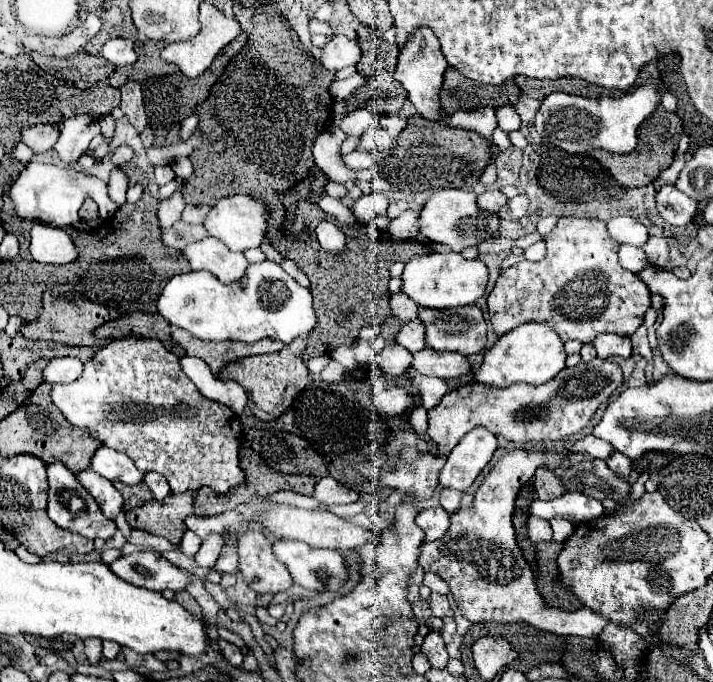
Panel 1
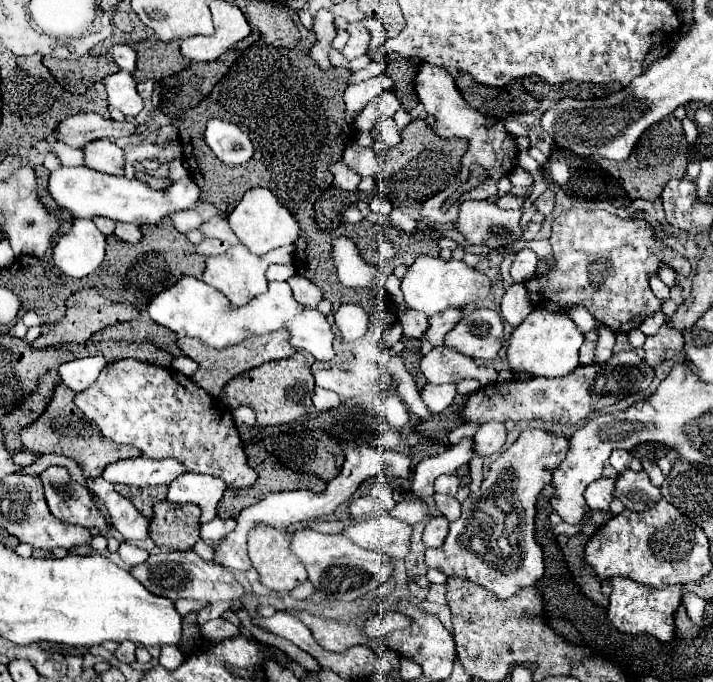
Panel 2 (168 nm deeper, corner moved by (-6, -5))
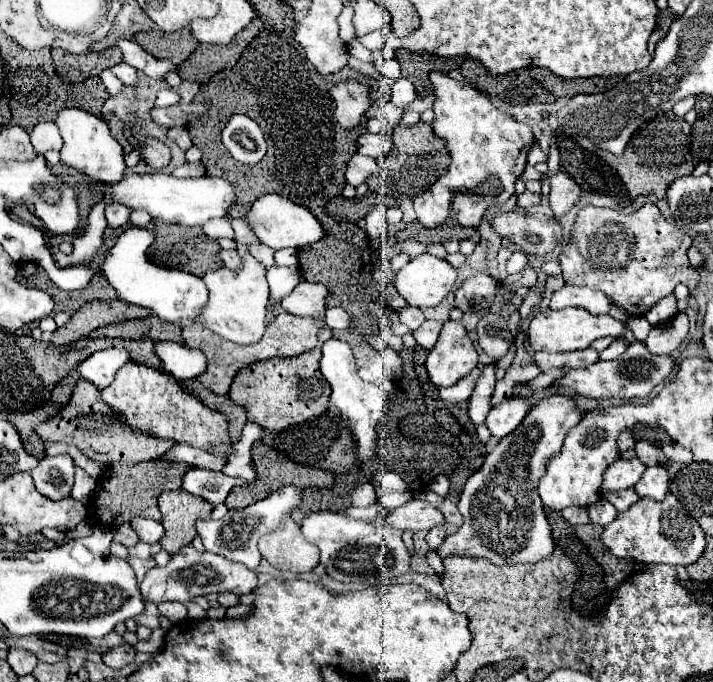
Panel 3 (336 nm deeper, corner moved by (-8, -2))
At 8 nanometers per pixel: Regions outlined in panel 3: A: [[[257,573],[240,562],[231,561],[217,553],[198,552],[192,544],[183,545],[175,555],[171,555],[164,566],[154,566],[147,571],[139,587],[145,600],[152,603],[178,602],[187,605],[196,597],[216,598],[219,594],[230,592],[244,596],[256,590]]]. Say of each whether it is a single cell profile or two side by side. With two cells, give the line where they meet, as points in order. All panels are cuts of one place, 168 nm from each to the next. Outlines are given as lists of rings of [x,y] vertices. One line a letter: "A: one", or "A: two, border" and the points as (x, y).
A: one

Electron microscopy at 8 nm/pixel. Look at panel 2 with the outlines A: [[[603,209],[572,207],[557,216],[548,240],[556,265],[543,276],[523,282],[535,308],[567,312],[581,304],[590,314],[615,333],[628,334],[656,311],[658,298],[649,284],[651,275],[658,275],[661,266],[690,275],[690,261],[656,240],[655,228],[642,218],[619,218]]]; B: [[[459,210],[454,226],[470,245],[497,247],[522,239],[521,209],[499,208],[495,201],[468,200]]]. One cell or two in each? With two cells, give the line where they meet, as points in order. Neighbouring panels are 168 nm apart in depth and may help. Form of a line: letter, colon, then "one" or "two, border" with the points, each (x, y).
A: one
B: one

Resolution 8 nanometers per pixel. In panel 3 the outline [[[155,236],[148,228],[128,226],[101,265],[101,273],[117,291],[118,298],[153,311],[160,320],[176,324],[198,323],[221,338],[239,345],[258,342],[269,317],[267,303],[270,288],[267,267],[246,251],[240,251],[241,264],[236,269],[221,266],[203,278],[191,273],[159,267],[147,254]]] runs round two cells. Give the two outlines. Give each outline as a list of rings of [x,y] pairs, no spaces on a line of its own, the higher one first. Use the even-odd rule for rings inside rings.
[[[128,226],[122,229],[119,240],[101,265],[101,273],[117,291],[118,298],[153,311],[160,320],[176,324],[201,324],[203,309],[208,303],[209,291],[204,280],[191,273],[159,267],[147,254],[155,236],[148,228]]]
[[[240,251],[241,264],[236,269],[221,266],[219,269],[207,272],[203,276],[209,297],[203,309],[201,322],[208,330],[217,333],[221,338],[239,345],[248,345],[258,342],[269,317],[267,303],[270,288],[267,280],[267,267],[261,260],[253,258],[246,251]]]

